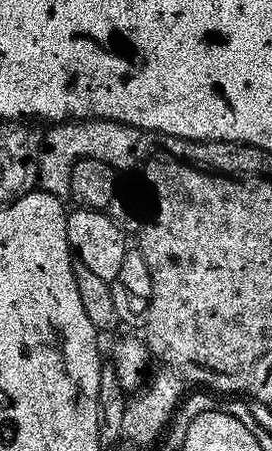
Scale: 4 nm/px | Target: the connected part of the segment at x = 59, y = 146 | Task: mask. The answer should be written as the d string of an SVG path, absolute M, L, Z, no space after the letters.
M87 118L54 124L49 129L50 131L44 134L38 154L37 185L55 199L65 199L69 195L72 164L76 164L76 160L81 158L104 160L104 164L111 166L115 172L135 169L138 166L136 148L140 132L134 126L103 118Z

